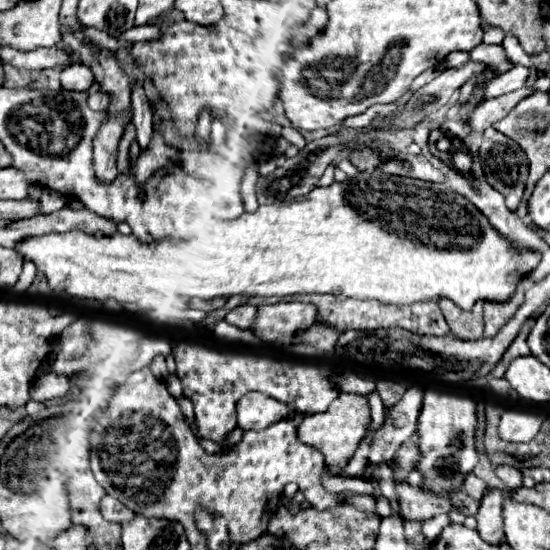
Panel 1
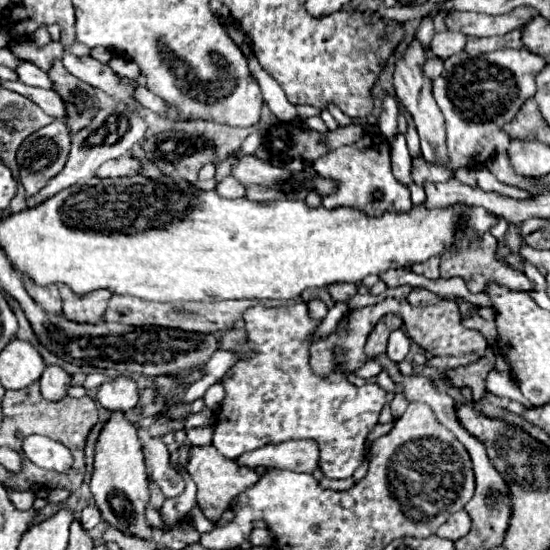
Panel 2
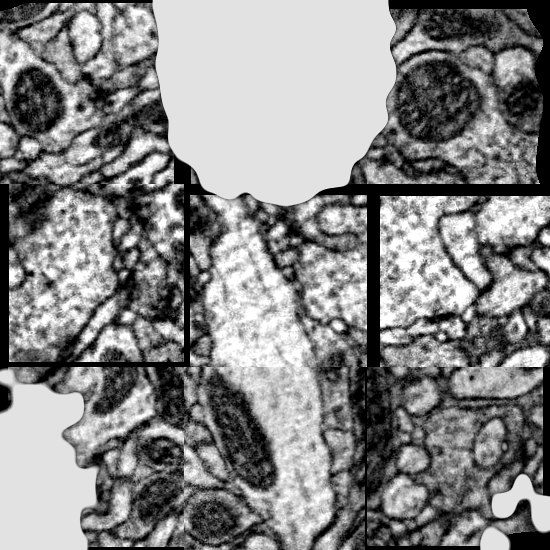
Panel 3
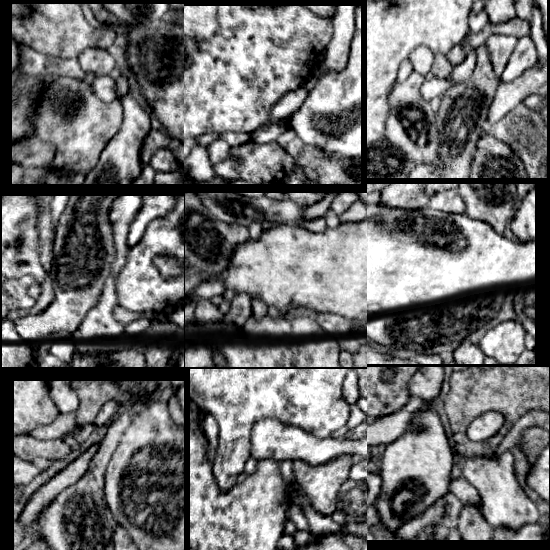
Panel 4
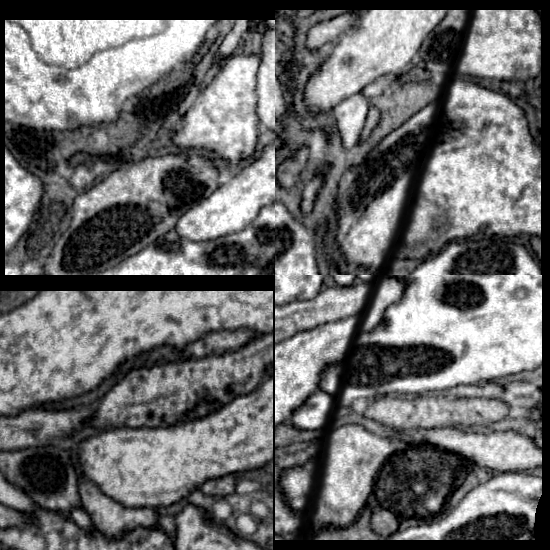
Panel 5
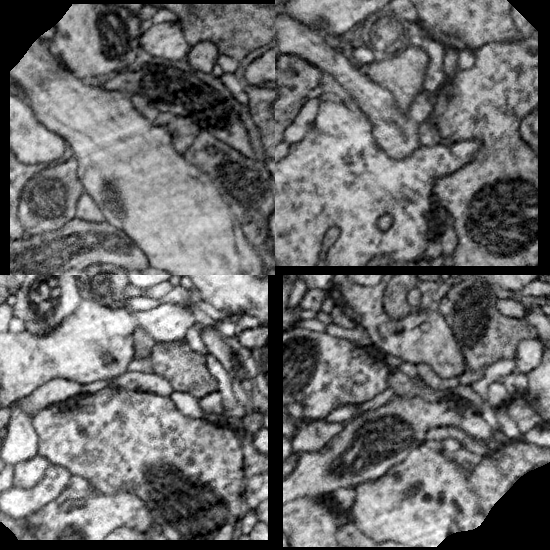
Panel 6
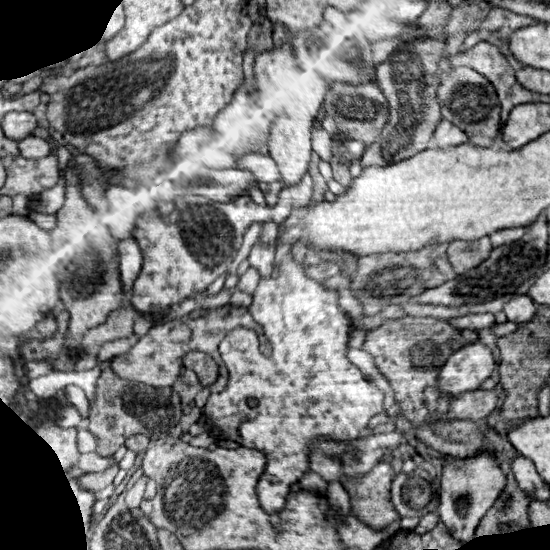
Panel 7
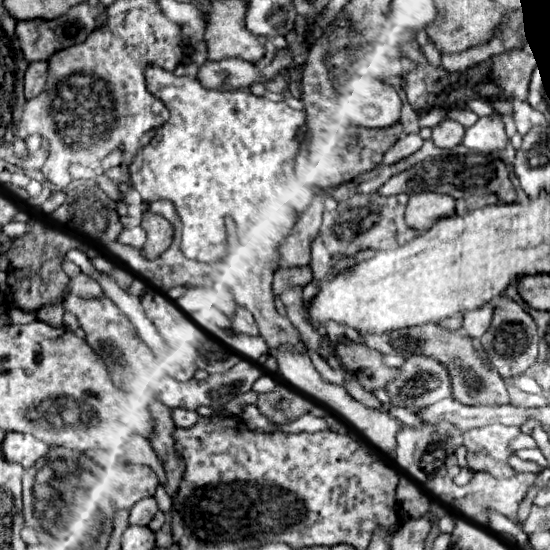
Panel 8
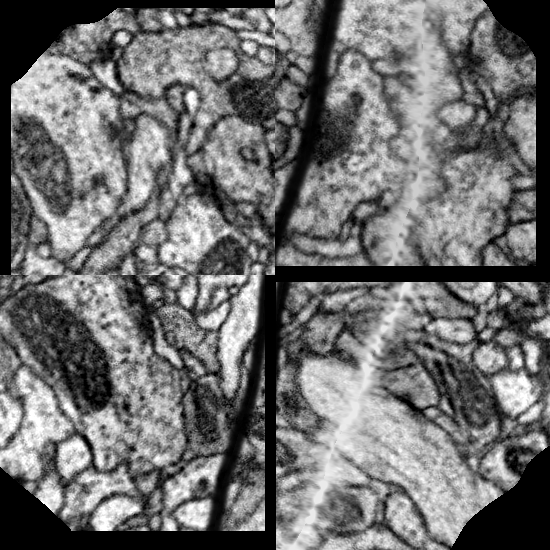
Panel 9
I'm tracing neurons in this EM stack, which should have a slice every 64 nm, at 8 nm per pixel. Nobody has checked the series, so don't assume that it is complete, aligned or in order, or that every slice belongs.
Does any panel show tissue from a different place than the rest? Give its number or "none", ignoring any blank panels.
5

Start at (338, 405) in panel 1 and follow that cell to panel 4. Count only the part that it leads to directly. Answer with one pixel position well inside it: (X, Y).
(323, 483)

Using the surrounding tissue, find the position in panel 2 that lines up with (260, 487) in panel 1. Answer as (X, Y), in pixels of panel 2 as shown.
(296, 519)

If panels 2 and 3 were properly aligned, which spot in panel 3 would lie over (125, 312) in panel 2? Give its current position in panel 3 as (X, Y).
(338, 414)

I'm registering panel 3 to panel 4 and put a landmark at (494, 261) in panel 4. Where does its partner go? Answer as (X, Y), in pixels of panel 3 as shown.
(285, 509)

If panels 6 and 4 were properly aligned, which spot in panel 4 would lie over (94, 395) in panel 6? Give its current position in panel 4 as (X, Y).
(302, 86)

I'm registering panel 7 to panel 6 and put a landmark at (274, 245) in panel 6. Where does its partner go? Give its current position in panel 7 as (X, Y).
(320, 278)

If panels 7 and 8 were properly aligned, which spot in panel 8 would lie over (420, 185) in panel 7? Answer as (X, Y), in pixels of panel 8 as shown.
(417, 300)

